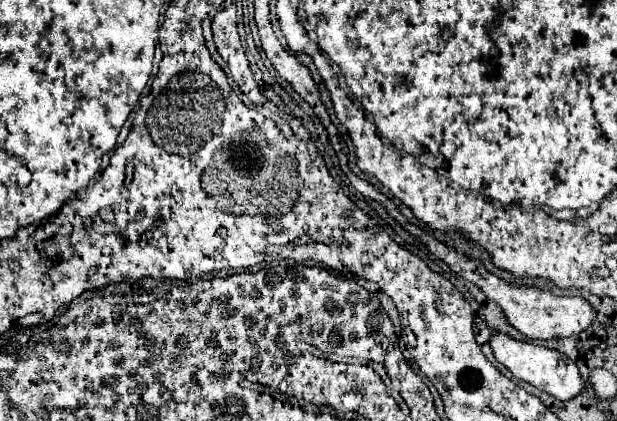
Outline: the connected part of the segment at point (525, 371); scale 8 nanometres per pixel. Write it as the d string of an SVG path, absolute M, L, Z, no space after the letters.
M493 334L489 344L491 344L491 350L493 350L495 358L517 380L523 380L523 382L539 388L541 392L547 392L547 394L555 396L557 400L561 400L561 402L573 400L575 396L579 396L585 390L585 380L581 378L581 374L577 370L577 364L571 362L571 360L567 364L567 356L557 352L557 350L545 348L545 346L531 346L529 342L519 342L519 340L513 340L513 338L505 336L505 334Z

